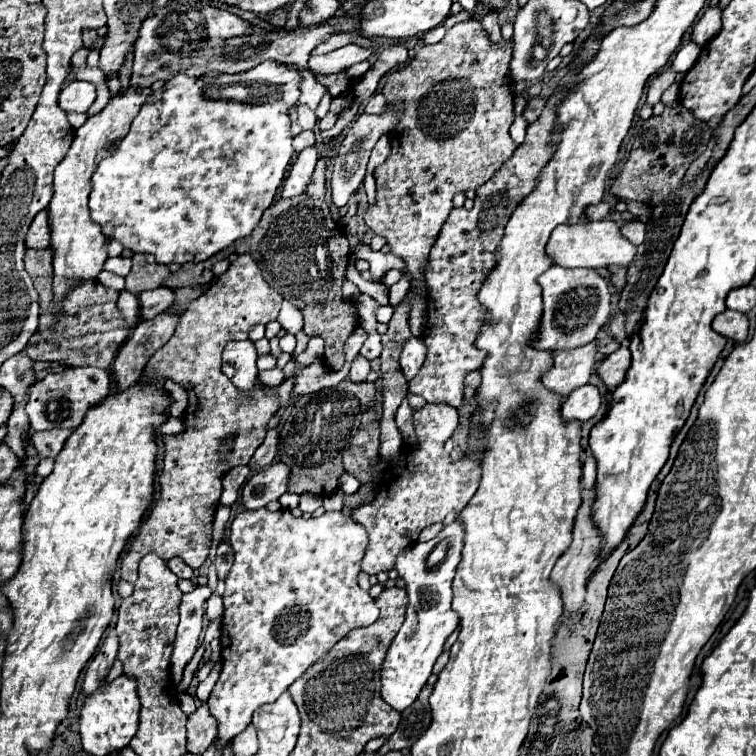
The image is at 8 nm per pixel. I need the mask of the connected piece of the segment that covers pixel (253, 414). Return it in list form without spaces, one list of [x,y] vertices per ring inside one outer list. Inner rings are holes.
[[[238,255],[228,271],[216,277],[208,291],[190,303],[176,325],[172,339],[158,349],[146,369],[144,377],[172,379],[188,393],[188,407],[184,411],[184,429],[178,435],[164,435],[164,467],[160,471],[160,497],[152,513],[140,525],[126,557],[120,565],[120,577],[136,583],[138,563],[148,553],[158,553],[164,561],[172,557],[184,559],[190,567],[202,567],[212,547],[212,523],[222,493],[224,475],[238,467],[248,465],[254,451],[266,437],[266,427],[278,411],[276,387],[256,385],[250,393],[240,393],[232,381],[222,373],[222,349],[228,341],[248,339],[248,331],[256,323],[270,323],[278,317],[282,295],[274,291],[262,277],[256,261],[250,255]],[[232,437],[230,457],[226,469],[218,461],[220,443]]]

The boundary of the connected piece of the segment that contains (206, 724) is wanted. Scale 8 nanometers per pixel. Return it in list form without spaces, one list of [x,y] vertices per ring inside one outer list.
[[[202,703],[188,717],[188,751],[202,755],[216,737],[216,719],[208,713],[208,705]]]

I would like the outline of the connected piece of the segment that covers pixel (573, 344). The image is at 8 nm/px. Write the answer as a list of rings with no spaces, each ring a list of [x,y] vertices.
[[[552,265],[538,277],[544,297],[544,309],[536,337],[530,341],[536,349],[558,351],[576,349],[596,339],[600,327],[610,319],[610,291],[604,277],[594,269],[566,269]]]

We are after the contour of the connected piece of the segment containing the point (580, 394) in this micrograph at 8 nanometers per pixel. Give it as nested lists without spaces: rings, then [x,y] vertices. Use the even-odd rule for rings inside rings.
[[[584,385],[570,393],[570,397],[562,403],[560,415],[564,421],[578,421],[586,423],[596,415],[600,407],[600,393],[594,385]]]

